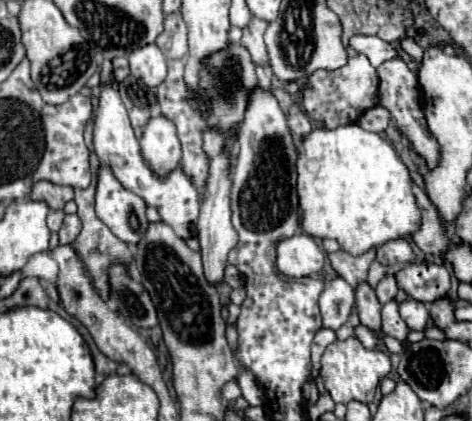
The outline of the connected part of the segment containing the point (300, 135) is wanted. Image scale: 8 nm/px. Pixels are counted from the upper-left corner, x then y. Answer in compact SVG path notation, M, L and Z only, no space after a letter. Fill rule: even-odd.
M292 105L292 107L290 107L288 125L290 125L290 131L292 131L292 135L296 137L296 141L302 141L302 139L312 131L310 119L304 115L304 111L302 111L298 105Z

